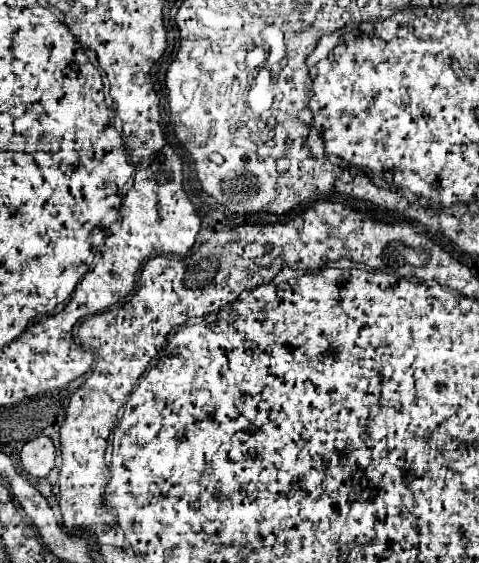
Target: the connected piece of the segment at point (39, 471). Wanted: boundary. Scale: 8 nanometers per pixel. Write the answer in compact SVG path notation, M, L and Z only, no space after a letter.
M49 436L29 440L21 450L21 462L31 476L45 478L55 466L55 444Z

